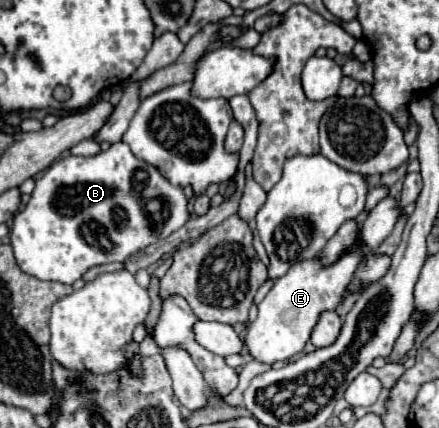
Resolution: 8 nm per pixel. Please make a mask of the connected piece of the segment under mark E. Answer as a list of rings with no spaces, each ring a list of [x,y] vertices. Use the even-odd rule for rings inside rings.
[[[354,243],[354,247],[350,247],[338,263],[330,263],[330,267],[322,267],[322,263],[318,263],[318,255],[314,259],[294,263],[284,277],[276,279],[264,301],[258,305],[256,321],[248,325],[244,343],[250,355],[260,363],[272,365],[302,353],[304,345],[310,341],[312,329],[318,323],[318,315],[322,315],[322,311],[336,311],[354,281],[358,265],[364,263],[368,255],[370,249],[364,243]]]

